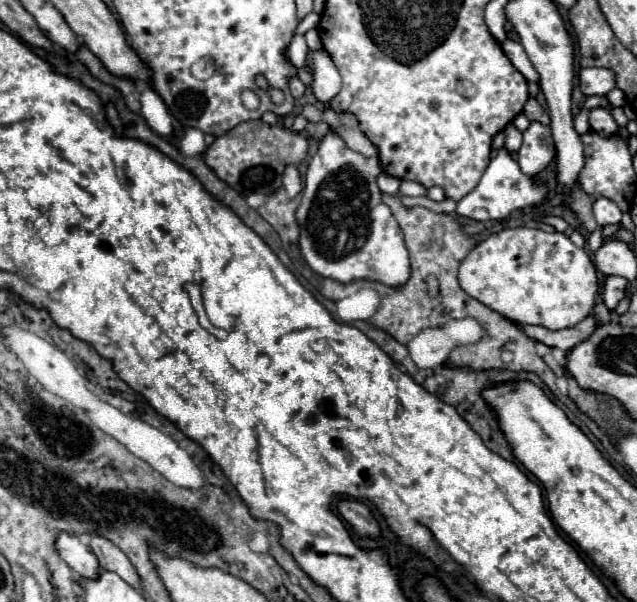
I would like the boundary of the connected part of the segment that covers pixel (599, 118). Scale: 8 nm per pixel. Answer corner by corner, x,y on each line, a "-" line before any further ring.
595,107
589,111
589,125
593,131
597,131
599,135
607,137
607,135
615,135
617,133
617,123
615,119
611,117
611,113
603,107

